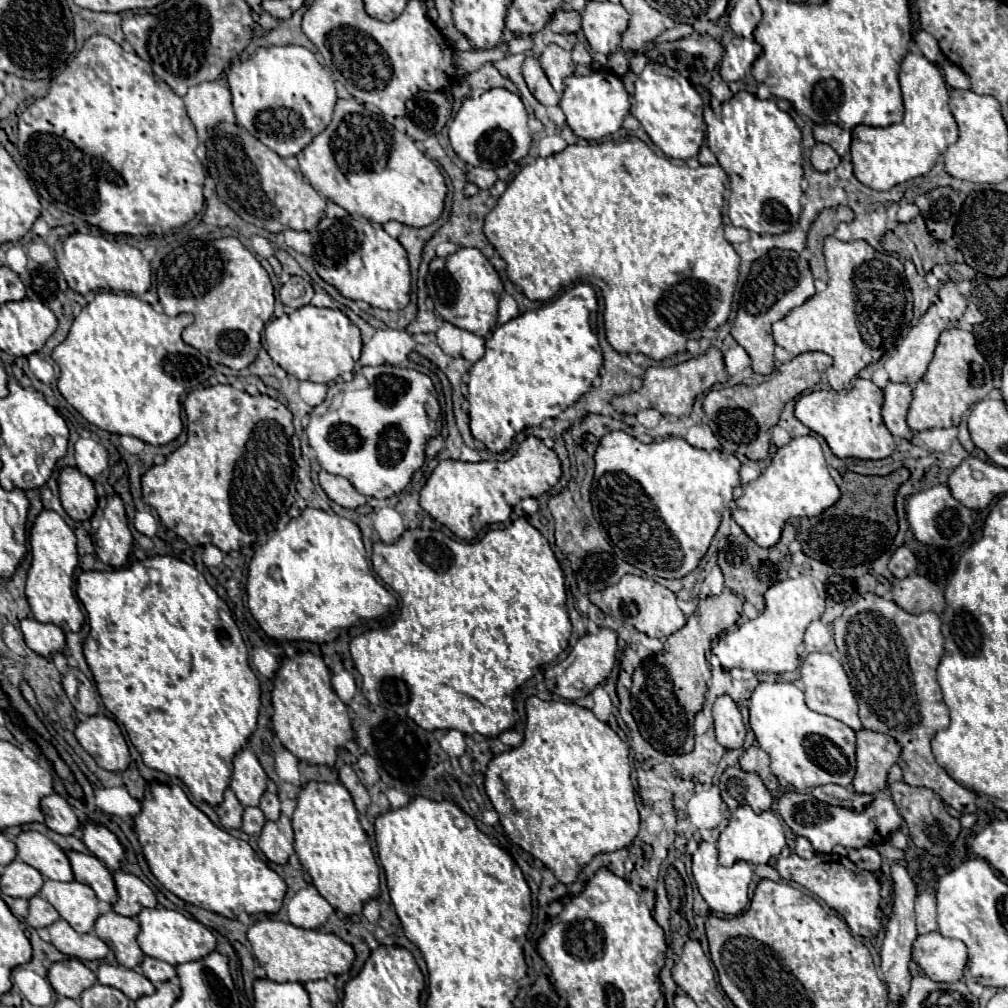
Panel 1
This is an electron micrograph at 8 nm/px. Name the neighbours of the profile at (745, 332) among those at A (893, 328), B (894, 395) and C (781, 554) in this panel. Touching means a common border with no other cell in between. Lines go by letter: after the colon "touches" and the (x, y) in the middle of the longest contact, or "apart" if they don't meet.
A: touches (786, 314)
B: apart
C: apart

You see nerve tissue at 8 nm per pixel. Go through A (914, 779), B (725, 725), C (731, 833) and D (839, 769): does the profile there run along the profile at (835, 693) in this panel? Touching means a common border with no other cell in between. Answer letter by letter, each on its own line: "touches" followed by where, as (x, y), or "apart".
A: touches (854, 695)
B: apart
C: apart
D: touches (824, 714)

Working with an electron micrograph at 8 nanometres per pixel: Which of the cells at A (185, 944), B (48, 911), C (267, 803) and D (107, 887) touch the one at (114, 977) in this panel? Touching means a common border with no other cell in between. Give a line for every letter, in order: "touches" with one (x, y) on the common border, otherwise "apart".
A: apart
B: apart
C: apart
D: apart

